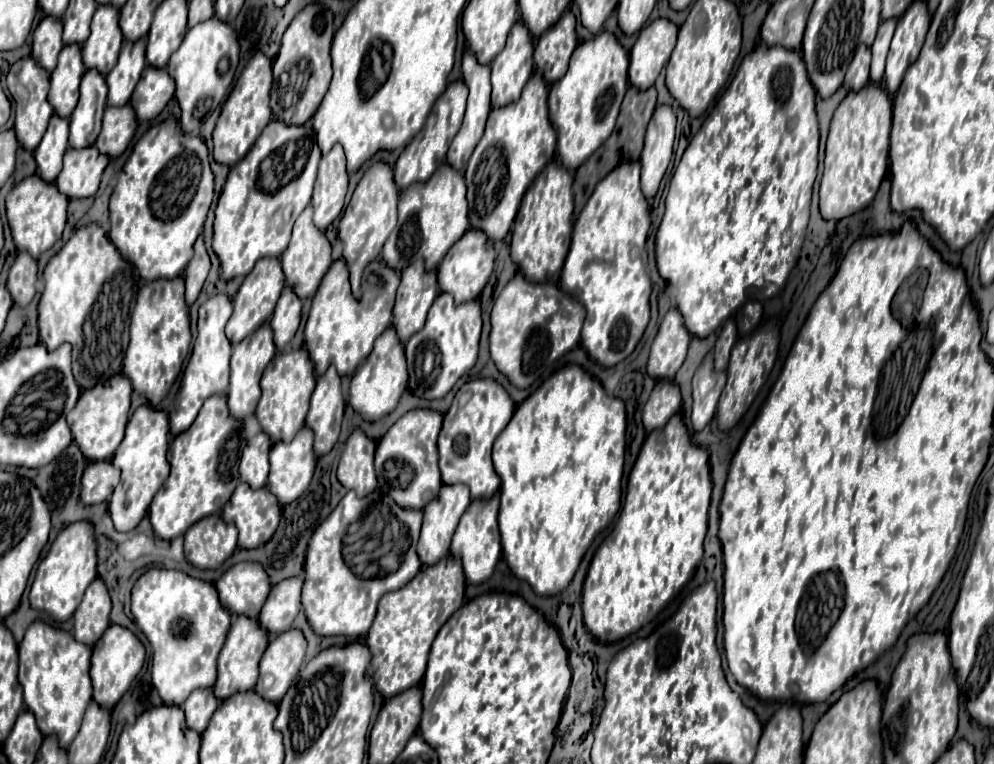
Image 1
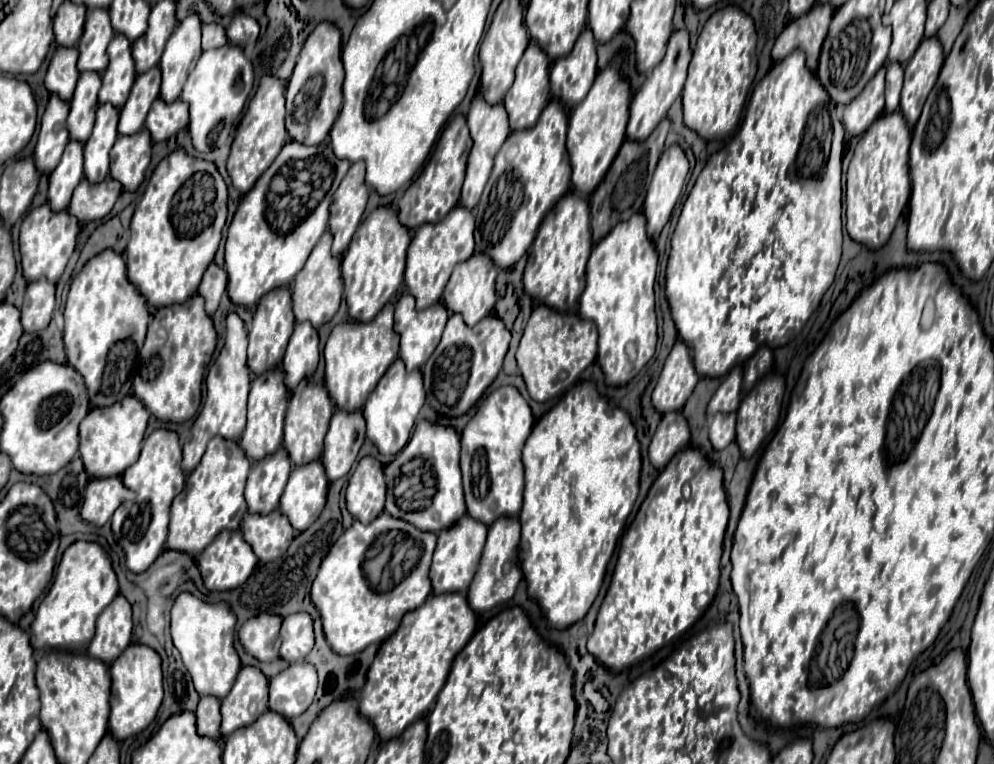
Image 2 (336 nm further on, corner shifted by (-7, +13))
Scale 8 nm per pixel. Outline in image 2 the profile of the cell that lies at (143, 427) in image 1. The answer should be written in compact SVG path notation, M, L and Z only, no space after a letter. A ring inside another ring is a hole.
M153 430L145 440L141 454L135 464L131 464L123 474L123 484L133 492L133 500L123 502L119 510L115 510L111 518L111 528L125 550L127 568L131 572L147 570L155 558L163 552L167 540L167 524L169 524L169 506L171 500L185 486L185 472L181 468L181 444L177 432L169 430Z

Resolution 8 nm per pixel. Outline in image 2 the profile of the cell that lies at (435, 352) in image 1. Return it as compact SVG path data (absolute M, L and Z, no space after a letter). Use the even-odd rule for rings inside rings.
M453 314L447 320L443 338L435 348L435 354L423 366L427 402L443 416L461 416L465 414L493 382L501 370L503 358L509 348L509 330L503 320L495 314L483 318L475 328L469 328L459 314Z

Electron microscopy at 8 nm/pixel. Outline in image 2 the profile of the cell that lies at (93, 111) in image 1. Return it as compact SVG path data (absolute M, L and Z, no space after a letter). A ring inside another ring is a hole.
M99 106L97 108L97 120L91 138L83 144L85 152L85 178L89 182L101 182L109 174L109 152L117 140L117 120L119 110L115 106Z

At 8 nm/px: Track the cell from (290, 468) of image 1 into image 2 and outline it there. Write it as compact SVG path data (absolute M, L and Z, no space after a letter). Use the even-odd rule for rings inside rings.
M311 460L303 466L293 466L279 508L297 532L303 532L321 514L325 506L327 486L329 478L321 460Z

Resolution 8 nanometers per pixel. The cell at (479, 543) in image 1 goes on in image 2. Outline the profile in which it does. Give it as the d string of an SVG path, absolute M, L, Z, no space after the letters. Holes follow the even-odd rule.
M497 518L487 532L487 542L483 548L483 558L479 558L479 570L475 572L475 582L471 582L471 590L467 590L469 606L475 612L489 610L501 602L507 602L521 580L519 570L519 520L517 518Z

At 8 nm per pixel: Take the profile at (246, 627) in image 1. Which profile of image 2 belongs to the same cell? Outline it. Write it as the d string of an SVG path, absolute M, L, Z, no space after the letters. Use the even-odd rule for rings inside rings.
M243 666L239 670L231 692L221 700L223 736L251 724L267 710L267 682L265 674L255 666Z

